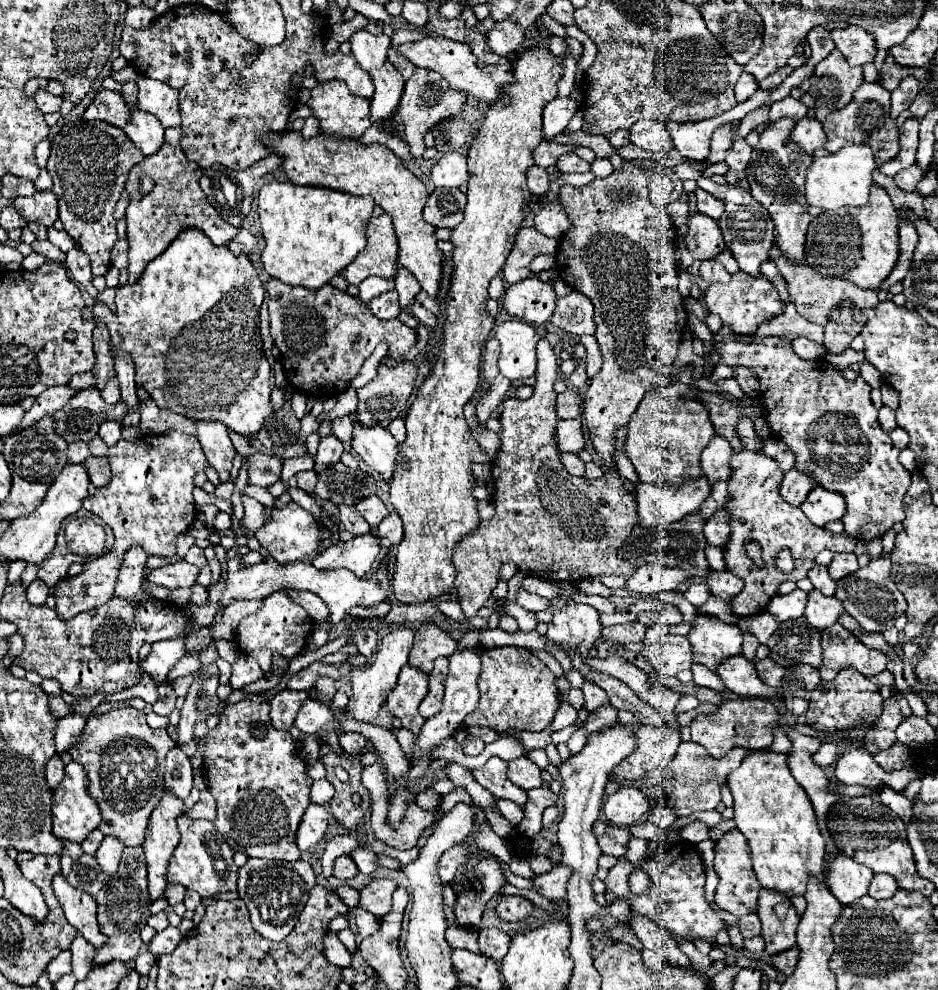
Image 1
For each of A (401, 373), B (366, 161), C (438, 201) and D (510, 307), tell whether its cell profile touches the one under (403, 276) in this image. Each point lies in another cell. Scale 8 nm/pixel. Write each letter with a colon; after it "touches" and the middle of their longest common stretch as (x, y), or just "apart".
A: apart
B: touches (412, 274)
C: apart
D: apart

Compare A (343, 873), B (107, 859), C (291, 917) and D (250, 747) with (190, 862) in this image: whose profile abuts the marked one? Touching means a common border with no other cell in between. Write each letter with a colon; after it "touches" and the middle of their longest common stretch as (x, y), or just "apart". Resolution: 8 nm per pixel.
A: apart
B: apart
C: touches (237, 879)
D: touches (223, 837)

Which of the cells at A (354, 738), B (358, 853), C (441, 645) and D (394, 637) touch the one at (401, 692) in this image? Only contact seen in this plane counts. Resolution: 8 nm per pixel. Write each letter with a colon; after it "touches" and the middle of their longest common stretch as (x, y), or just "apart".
A: apart
B: apart
C: touches (418, 669)
D: touches (396, 683)

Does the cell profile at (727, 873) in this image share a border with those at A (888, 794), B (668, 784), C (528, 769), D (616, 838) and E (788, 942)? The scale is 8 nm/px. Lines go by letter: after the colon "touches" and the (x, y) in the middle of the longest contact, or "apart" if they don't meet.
A: apart
B: apart
C: apart
D: apart
E: touches (757, 900)

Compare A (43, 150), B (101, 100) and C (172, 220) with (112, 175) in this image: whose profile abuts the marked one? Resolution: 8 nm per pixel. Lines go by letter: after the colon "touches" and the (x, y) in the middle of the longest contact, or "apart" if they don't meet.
A: touches (49, 154)
B: touches (104, 121)
C: touches (131, 170)

